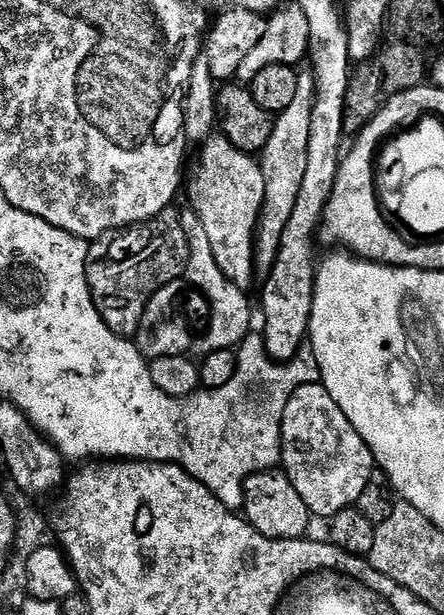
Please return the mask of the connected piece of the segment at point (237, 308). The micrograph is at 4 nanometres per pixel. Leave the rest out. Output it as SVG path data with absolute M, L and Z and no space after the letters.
M191 209L180 212L181 226L188 236L189 260L187 262L187 278L197 289L205 292L205 297L209 301L209 319L205 333L200 333L194 338L192 352L199 357L204 357L217 350L236 348L246 337L250 336L251 329L251 309L249 301L245 297L245 291L240 286L229 281L219 271L218 264L215 263L215 251L211 251L206 243L207 233L205 232L197 214Z

